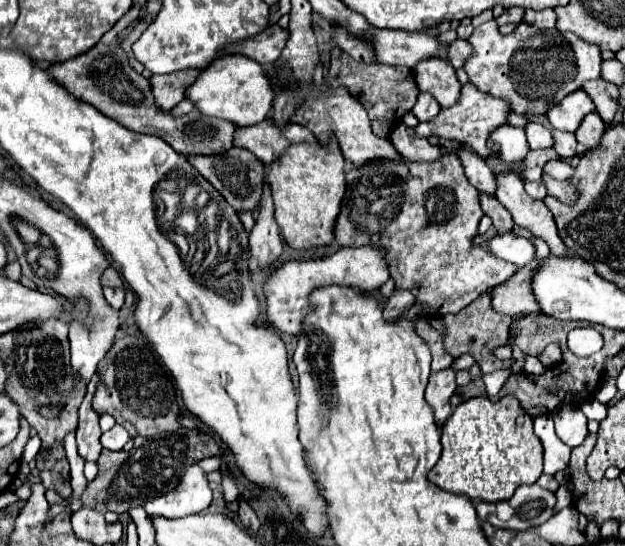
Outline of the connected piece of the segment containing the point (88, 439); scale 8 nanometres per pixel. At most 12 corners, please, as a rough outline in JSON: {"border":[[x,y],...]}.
{"border":[[96,377],[86,389],[76,429],[78,453],[96,461],[102,451],[98,415],[90,409]]}

